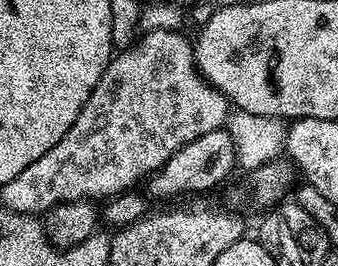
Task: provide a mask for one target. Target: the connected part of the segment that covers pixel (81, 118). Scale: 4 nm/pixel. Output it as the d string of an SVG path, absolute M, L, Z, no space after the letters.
M157 28L146 32L141 39L121 49L111 59L100 82L96 82L88 102L84 102L80 114L76 114L72 130L60 138L62 192L54 192L54 200L59 204L77 200L102 202L137 189L152 173L160 170L160 166L164 166L164 162L168 162L176 150L188 146L188 142L200 138L200 134L212 134L212 130L227 123L227 117L232 112L230 101L203 78L194 61L191 37L182 35L181 31L169 32Z

